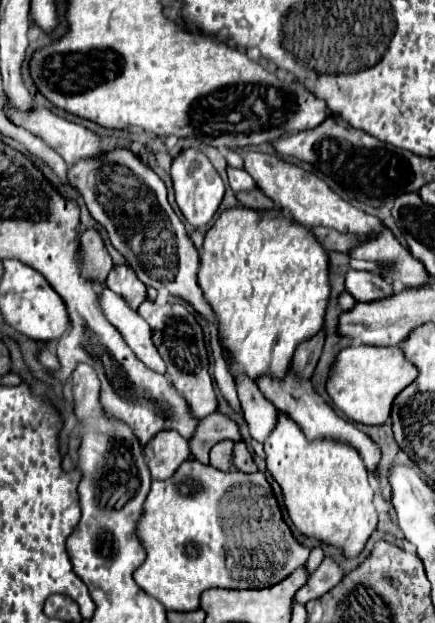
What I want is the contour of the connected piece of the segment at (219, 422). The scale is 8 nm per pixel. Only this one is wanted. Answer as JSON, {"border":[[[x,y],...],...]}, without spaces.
{"border":[[[214,412],[214,414],[206,416],[206,418],[200,422],[194,438],[190,438],[190,450],[192,450],[192,454],[194,454],[200,462],[208,464],[208,452],[210,452],[210,448],[212,448],[214,444],[222,442],[222,440],[242,442],[240,426],[238,426],[232,418],[228,418],[226,414]]]}

